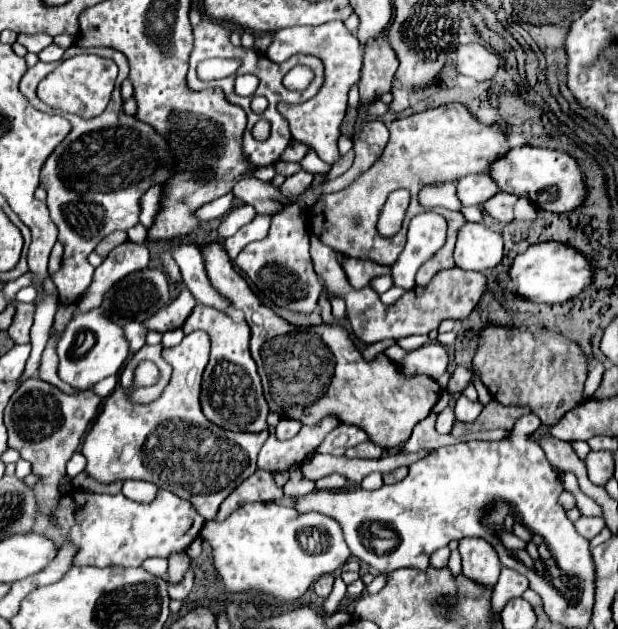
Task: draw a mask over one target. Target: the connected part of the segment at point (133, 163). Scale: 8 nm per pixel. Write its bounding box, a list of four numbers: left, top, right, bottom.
[41,46,175,304]

